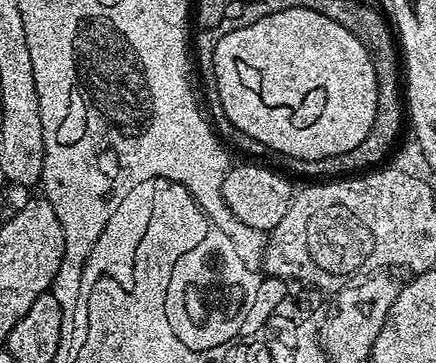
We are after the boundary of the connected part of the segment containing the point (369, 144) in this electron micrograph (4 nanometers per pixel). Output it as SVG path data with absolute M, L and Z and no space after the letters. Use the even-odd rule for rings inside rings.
M393 38L388 42L388 54L384 58L372 58L374 76L376 77L376 98L384 98L384 110L380 110L380 122L374 122L366 140L358 144L358 148L350 148L350 152L330 156L322 160L308 160L308 180L336 180L341 176L356 176L361 172L371 171L379 167L380 162L392 150L400 129L406 126L406 102L402 97L402 66L398 62L392 66L392 54L398 50L398 42Z

